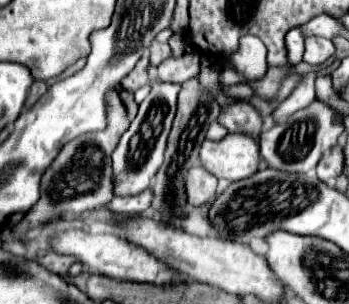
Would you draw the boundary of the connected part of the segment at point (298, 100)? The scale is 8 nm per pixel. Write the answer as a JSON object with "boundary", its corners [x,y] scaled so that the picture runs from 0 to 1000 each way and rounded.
{"boundary":[[[880,240],[880,253],[868,253],[868,266],[857,273],[857,286],[782,365],[782,391],[817,391],[828,378],[840,378],[857,359],[885,352],[885,339],[897,339],[897,326],[908,326],[903,313],[903,240]]]}

